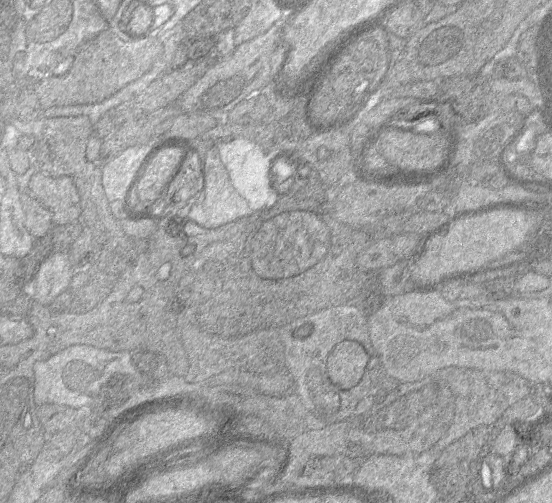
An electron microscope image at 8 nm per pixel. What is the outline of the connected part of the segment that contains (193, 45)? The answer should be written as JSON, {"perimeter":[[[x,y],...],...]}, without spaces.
{"perimeter":[[[234,29],[220,34],[186,35],[174,54],[170,70],[190,68],[208,56],[228,56],[235,47]]]}

